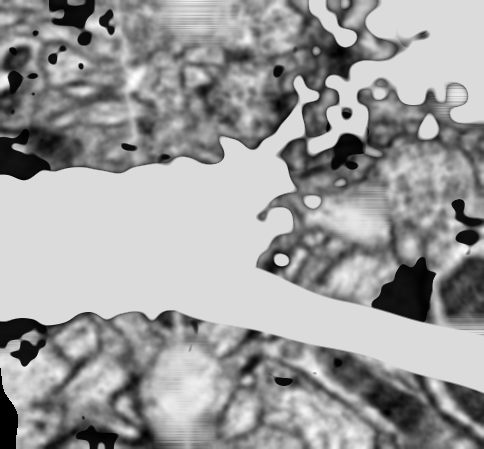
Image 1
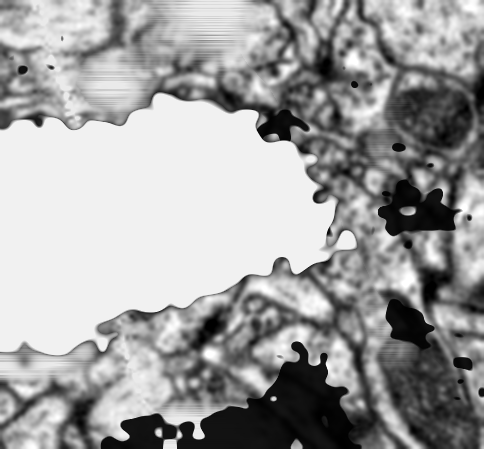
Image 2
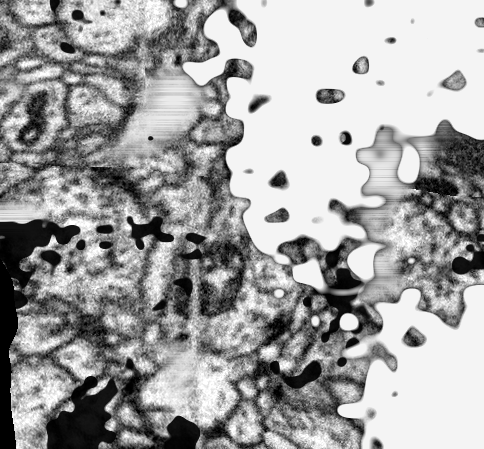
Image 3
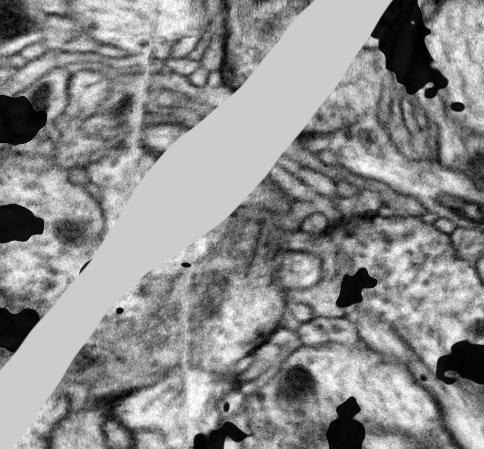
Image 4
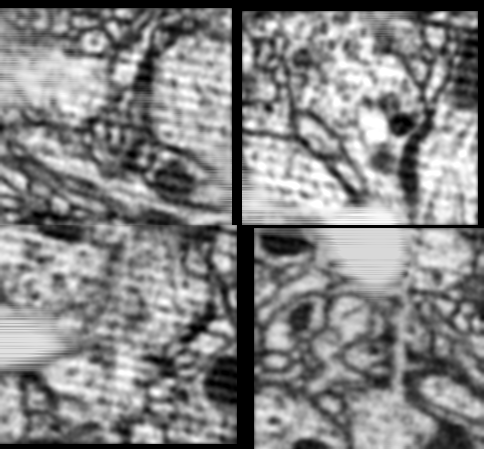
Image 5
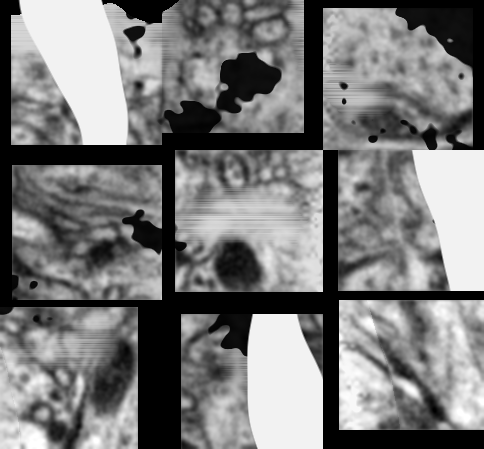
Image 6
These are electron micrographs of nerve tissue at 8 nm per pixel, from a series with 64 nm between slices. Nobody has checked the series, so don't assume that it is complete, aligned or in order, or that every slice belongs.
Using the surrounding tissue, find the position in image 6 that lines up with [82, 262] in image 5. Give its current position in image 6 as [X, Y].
[350, 171]

